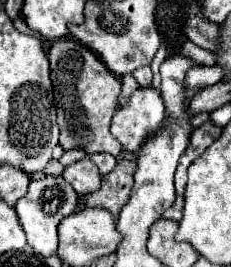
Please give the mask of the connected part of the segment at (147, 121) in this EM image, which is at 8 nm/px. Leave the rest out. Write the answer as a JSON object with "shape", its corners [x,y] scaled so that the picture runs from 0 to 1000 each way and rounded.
{"shape":[[[658,318],[649,326],[597,326],[571,348],[554,393],[519,401],[502,416],[502,431],[485,438],[485,506],[528,536],[528,551],[545,566],[597,566],[675,498],[675,483],[701,468],[710,431],[719,431],[719,416],[710,416],[710,371],[701,371],[693,341]]]}

